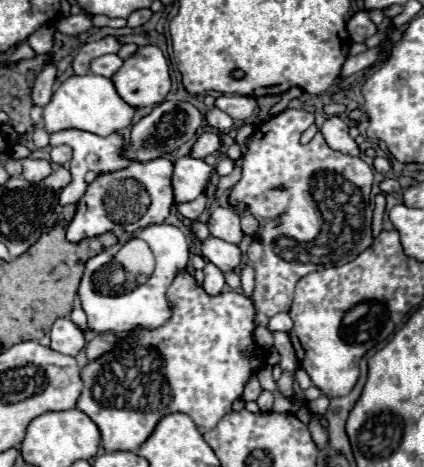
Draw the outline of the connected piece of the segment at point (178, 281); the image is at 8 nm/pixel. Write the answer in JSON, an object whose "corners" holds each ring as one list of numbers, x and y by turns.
{"corners":[[181,271,167,289,167,301,173,307,173,315,165,325,157,329,133,329,109,353,103,353,81,369,83,391,77,399,77,409,97,423,105,451,137,451,167,413,187,413,197,427,205,431,213,429,231,411,233,401,243,395,251,375,265,365,265,351,253,339,255,307,243,293,225,291,209,297,193,275]]}

